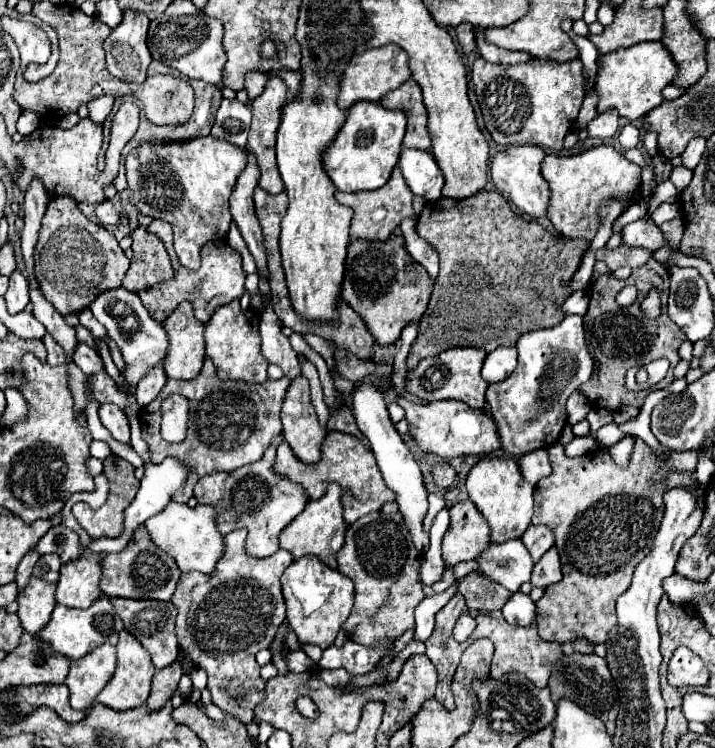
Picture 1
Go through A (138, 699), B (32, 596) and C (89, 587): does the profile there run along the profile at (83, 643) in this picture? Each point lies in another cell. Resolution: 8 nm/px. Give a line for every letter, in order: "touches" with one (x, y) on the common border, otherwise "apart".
A: touches (118, 636)
B: touches (47, 621)
C: touches (79, 608)

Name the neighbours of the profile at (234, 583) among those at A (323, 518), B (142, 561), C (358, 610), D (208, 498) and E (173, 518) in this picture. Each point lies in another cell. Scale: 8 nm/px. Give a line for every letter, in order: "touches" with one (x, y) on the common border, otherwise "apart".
A: touches (288, 552)
B: touches (176, 586)
C: apart
D: touches (244, 545)
E: touches (215, 563)

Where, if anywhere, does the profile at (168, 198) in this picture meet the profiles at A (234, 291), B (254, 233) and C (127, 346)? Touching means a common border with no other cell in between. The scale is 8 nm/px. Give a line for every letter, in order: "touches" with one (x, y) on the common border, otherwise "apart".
A: touches (199, 256)
B: touches (235, 183)
C: apart

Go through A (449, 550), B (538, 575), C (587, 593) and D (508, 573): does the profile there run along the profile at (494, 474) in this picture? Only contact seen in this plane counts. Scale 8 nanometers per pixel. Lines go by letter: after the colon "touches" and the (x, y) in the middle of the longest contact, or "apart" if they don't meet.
A: touches (483, 516)
B: apart
C: touches (532, 504)
D: touches (505, 541)

